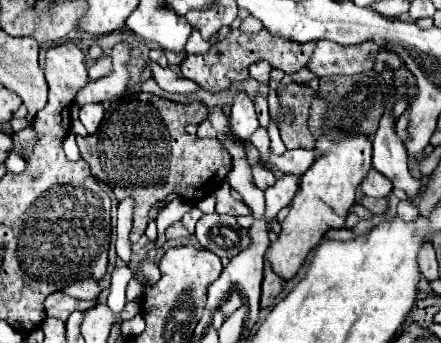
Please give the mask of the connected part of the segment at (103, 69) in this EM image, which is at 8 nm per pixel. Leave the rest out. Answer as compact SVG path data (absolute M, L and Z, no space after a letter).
M102 56L100 60L88 64L88 78L90 80L98 80L98 78L104 78L112 72L112 60L110 56Z

